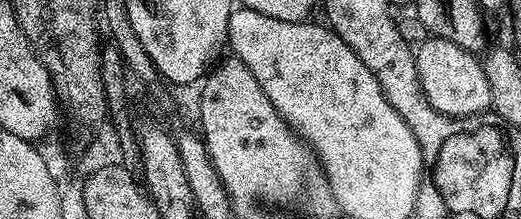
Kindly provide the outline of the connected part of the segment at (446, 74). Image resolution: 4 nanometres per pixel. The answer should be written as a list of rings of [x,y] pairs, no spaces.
[[[427,38],[420,48],[414,49],[415,69],[425,98],[446,116],[478,116],[491,108],[489,82],[485,78],[480,57],[474,51],[457,46],[448,40]]]

